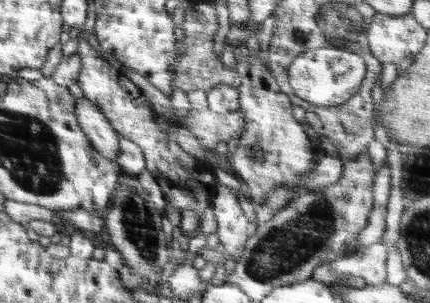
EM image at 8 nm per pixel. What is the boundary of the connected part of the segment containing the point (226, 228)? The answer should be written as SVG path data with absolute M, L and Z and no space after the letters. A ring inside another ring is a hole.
M219 185L212 210L218 223L216 234L219 235L219 242L227 249L229 257L239 261L249 238L247 229L250 224L239 205L239 198L229 187Z

